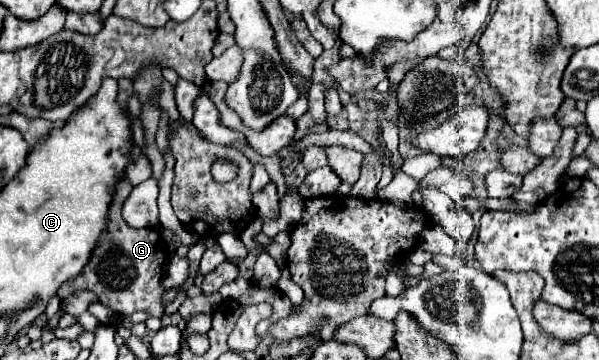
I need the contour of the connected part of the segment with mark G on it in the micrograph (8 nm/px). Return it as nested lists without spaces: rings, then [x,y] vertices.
[[[125,178],[117,184],[111,212],[109,212],[109,230],[101,236],[91,262],[85,266],[85,270],[69,284],[63,284],[59,288],[59,298],[67,298],[77,290],[93,290],[99,296],[99,302],[111,308],[117,314],[133,314],[139,310],[149,312],[155,318],[161,318],[165,312],[163,306],[163,272],[167,264],[167,244],[161,240],[157,230],[149,228],[131,228],[123,216],[121,208],[127,200],[127,194],[133,190],[131,182]]]

